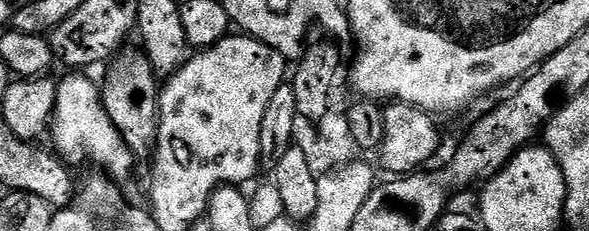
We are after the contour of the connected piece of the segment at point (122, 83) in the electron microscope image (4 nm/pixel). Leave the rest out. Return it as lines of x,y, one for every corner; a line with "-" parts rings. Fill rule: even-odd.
124,47
115,54
106,66
107,82
102,82
103,106
117,131
131,148
131,153
140,161
150,162
159,144
159,94
160,82
155,76
147,54
142,48

